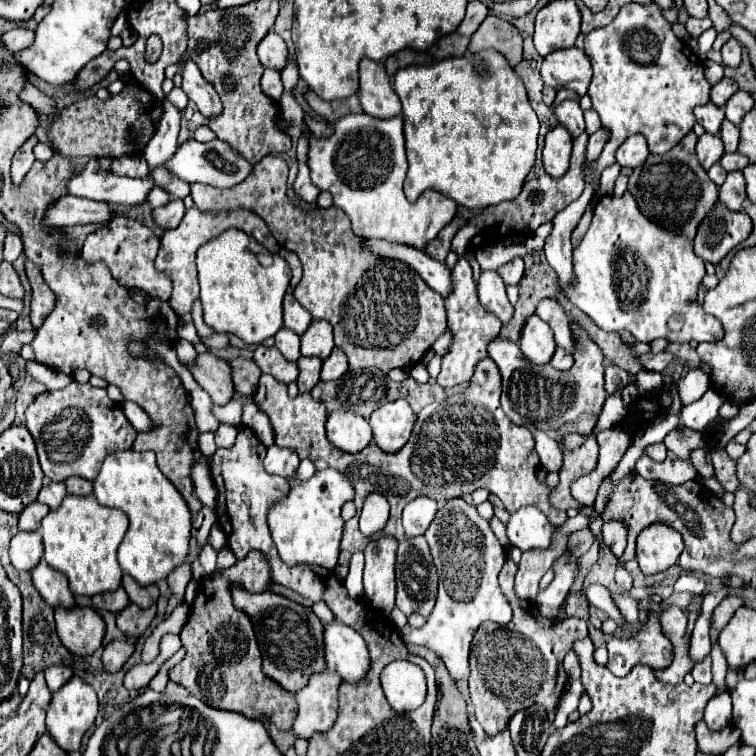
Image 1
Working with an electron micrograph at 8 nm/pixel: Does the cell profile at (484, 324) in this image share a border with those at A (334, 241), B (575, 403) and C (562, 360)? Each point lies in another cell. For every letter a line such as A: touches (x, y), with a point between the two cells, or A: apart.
A: touches (445, 312)
B: touches (487, 345)
C: apart

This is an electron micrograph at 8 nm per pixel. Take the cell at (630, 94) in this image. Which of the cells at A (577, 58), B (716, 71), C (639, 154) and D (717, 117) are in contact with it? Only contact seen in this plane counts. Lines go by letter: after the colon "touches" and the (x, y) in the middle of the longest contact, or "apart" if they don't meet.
A: touches (591, 68)
B: touches (704, 75)
C: touches (627, 139)
D: touches (695, 107)

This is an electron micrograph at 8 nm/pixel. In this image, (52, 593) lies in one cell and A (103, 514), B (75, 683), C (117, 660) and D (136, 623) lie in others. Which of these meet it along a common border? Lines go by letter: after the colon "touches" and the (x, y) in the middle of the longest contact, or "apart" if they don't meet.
A: touches (63, 574)
B: apart
C: apart
D: apart

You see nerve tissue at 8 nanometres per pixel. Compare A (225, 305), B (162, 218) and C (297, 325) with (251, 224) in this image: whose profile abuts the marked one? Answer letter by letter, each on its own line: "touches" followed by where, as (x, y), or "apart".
A: touches (215, 237)
B: touches (179, 223)
C: apart

